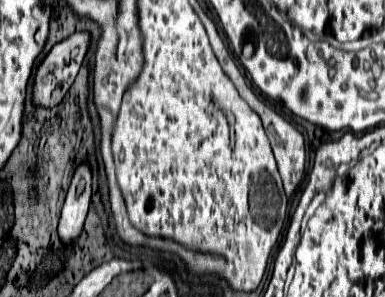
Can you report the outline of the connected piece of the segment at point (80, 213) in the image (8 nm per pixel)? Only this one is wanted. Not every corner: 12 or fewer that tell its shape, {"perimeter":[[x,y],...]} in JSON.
{"perimeter":[[92,169],[74,177],[58,225],[62,243],[80,235],[92,197]]}

